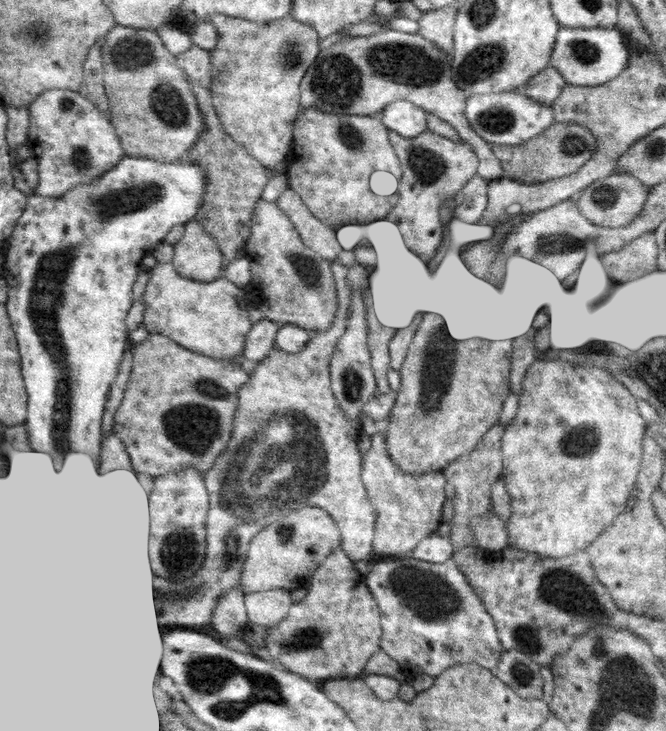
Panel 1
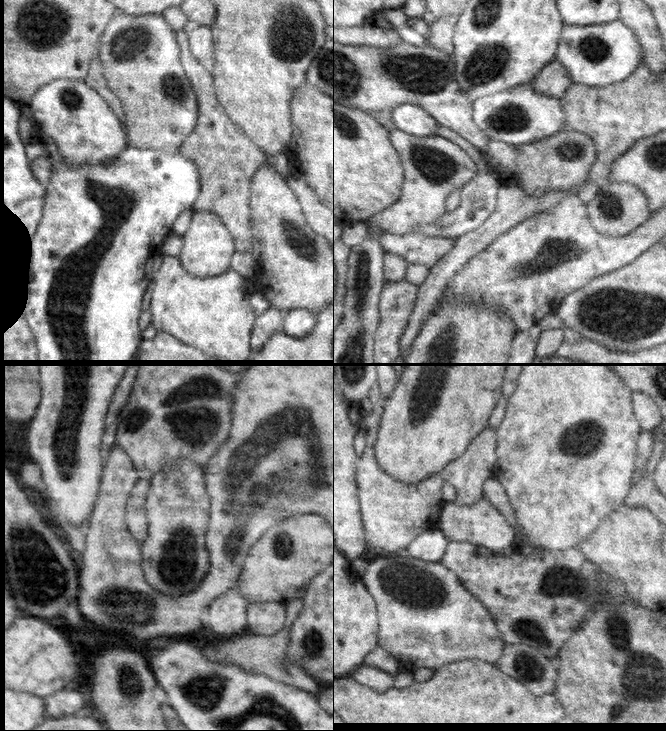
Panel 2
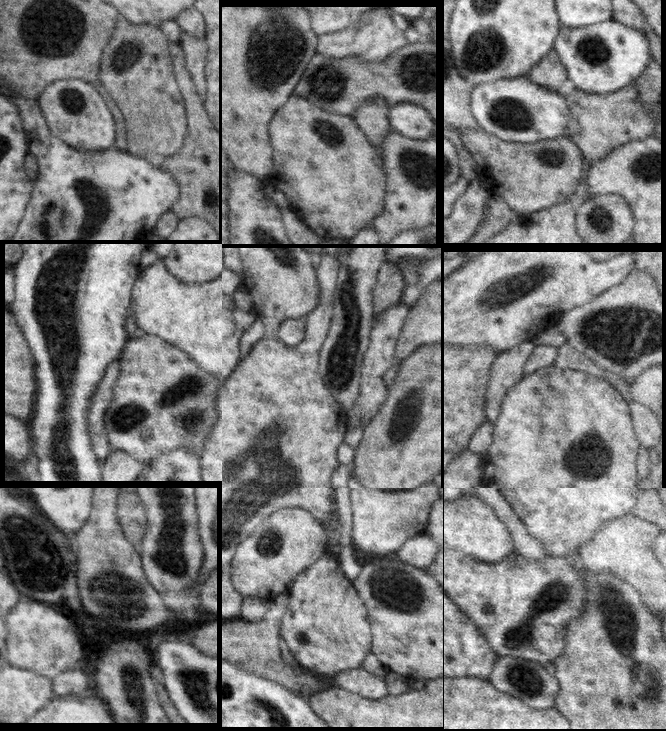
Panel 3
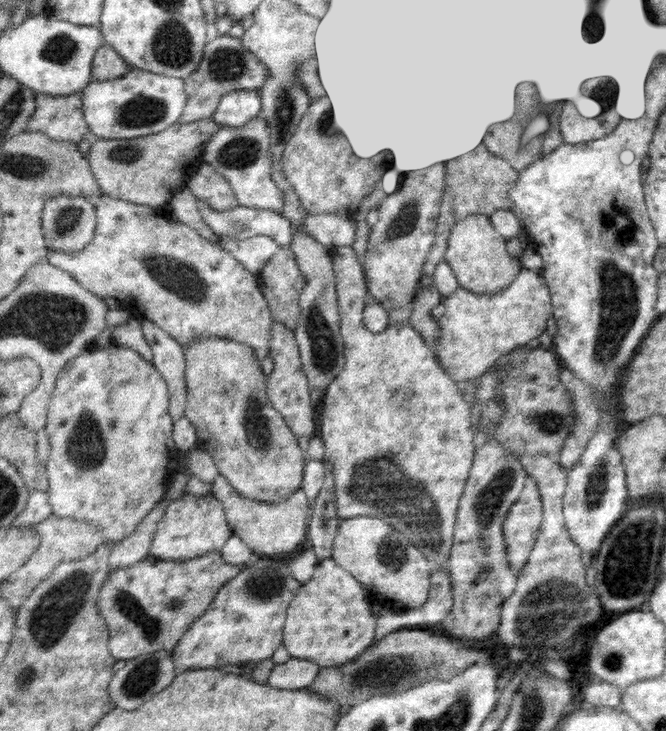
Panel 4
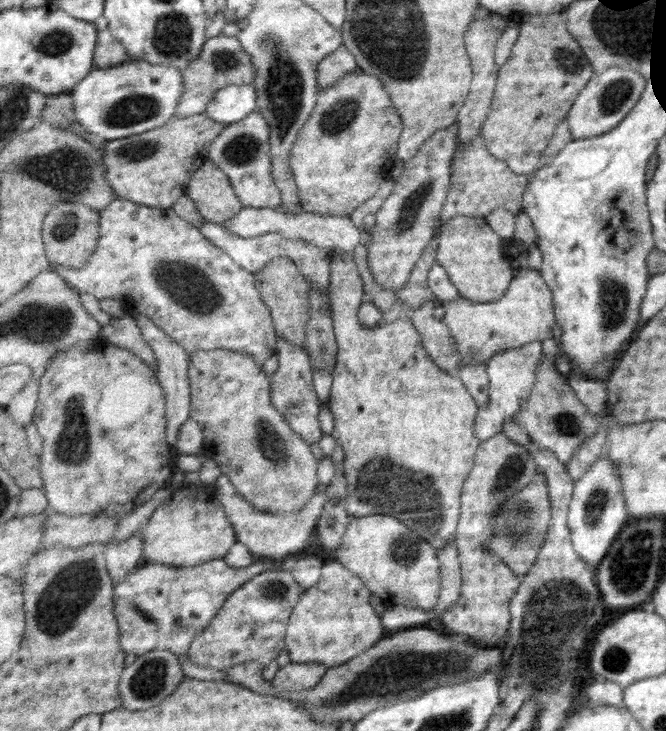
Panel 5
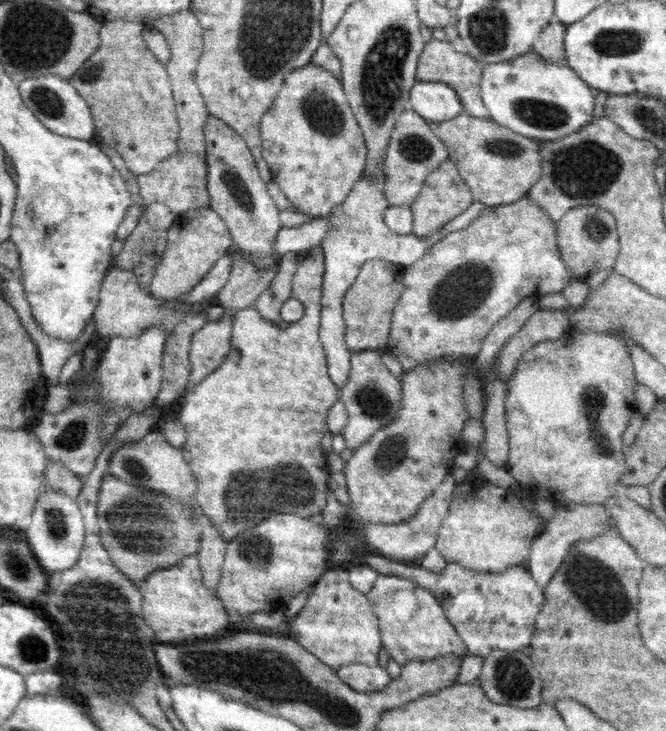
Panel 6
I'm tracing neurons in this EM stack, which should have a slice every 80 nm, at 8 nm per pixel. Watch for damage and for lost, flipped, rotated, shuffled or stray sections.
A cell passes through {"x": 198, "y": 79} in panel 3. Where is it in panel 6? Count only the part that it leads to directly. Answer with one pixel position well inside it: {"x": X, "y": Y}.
{"x": 184, "y": 33}

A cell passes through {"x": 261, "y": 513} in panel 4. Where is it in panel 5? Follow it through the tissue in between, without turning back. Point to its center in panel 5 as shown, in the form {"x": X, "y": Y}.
{"x": 269, "y": 536}

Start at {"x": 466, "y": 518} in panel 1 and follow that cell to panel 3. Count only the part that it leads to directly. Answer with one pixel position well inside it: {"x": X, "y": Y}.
{"x": 464, "y": 473}

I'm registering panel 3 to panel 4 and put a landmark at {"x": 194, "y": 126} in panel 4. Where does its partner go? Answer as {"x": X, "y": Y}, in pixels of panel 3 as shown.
{"x": 467, "y": 128}

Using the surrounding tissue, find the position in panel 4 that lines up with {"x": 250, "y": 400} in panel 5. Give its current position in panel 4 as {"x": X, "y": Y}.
{"x": 247, "y": 400}

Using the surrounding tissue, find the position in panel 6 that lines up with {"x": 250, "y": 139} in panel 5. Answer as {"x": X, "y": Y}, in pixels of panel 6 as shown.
{"x": 410, "y": 141}

